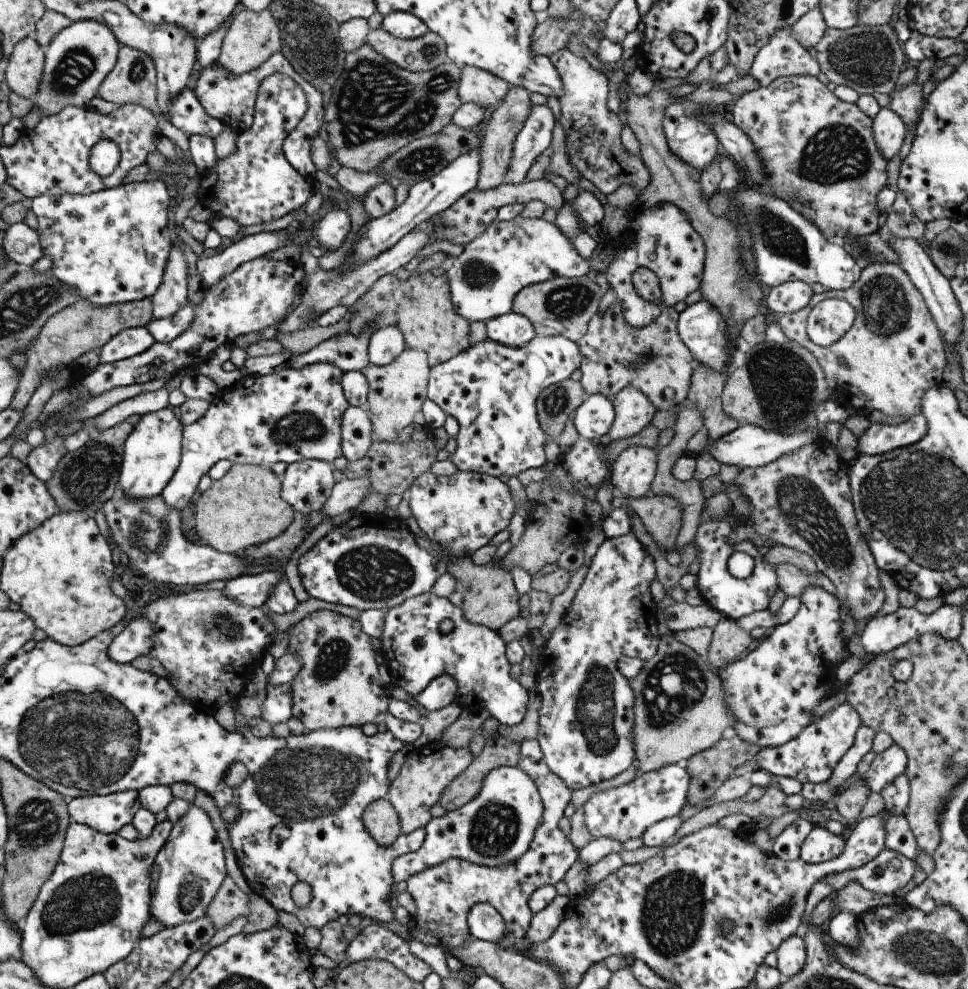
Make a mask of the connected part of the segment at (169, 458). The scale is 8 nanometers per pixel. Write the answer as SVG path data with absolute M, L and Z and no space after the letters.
M170 408L142 415L123 446L118 491L135 499L160 495L181 461L182 433L183 424Z

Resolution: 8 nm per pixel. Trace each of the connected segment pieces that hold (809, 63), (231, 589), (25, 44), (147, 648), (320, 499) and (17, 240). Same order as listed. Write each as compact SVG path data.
M787 27L771 35L756 55L749 74L765 87L780 77L817 76L820 72L818 61L810 56L808 49L791 35Z
M266 571L259 575L240 575L227 581L222 592L226 598L232 599L243 607L262 608L280 577L280 571Z
M34 35L23 38L13 48L5 70L5 80L12 91L31 98L42 78L45 53Z
M134 617L109 646L109 657L119 663L131 663L135 658L148 655L153 647L155 628L148 617Z
M302 459L287 465L281 481L282 498L296 514L318 512L333 489L334 467L318 459Z
M25 223L10 225L2 246L8 258L22 268L32 268L44 255L39 234Z

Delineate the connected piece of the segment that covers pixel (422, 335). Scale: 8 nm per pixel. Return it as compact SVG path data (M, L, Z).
M446 268L434 269L423 275L417 270L411 273L403 282L396 274L379 278L362 298L348 307L348 313L353 314L349 331L358 336L362 329L372 327L373 320L374 330L397 326L404 335L407 348L424 351L433 367L454 358L471 345L470 322L460 316L452 304Z

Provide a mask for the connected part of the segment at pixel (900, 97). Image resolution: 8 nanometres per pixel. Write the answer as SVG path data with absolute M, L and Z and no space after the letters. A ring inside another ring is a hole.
M913 81L900 90L892 91L887 107L901 118L901 121L907 126L907 130L914 131L925 107L924 96L923 85Z

